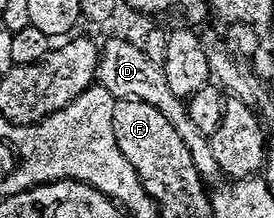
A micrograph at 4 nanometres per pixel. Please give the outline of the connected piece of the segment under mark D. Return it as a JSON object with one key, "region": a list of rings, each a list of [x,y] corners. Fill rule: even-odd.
{"region":[[[111,37],[102,44],[100,64],[97,72],[100,84],[103,84],[112,95],[120,99],[143,99],[147,104],[153,104],[159,109],[175,129],[175,135],[181,137],[187,152],[193,157],[192,170],[207,179],[217,175],[219,163],[212,156],[211,138],[197,126],[190,116],[188,104],[170,88],[162,63],[149,57],[146,48],[121,37]]]}

